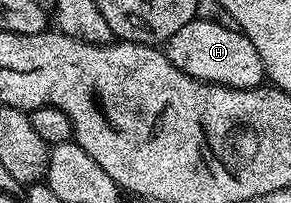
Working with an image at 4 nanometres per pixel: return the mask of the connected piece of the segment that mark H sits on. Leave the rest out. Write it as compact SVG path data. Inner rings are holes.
M195 18L183 26L183 30L175 30L171 38L164 45L163 51L176 68L183 70L183 74L191 74L191 78L205 80L209 84L225 84L229 88L260 88L266 79L265 68L261 65L257 51L246 36L236 27L228 23L216 24L213 20Z

